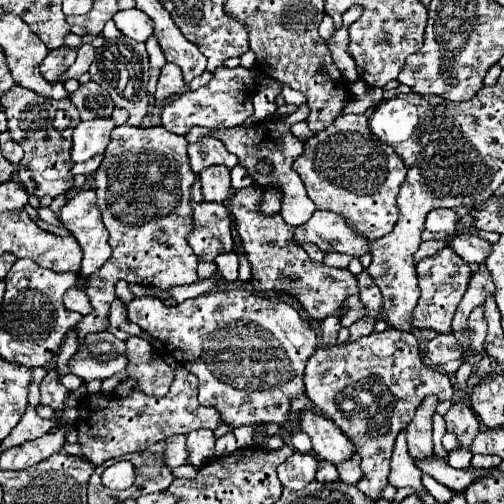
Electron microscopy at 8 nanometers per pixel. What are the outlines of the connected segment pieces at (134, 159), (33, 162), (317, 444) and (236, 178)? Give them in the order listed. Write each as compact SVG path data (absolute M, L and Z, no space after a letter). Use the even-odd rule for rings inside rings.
M117 126L111 130L111 142L105 150L103 162L95 172L97 186L97 204L101 204L103 224L109 232L109 244L113 248L111 258L87 278L85 294L93 306L81 324L77 324L79 340L89 332L101 332L107 328L109 302L115 300L117 280L127 280L143 286L157 286L167 290L171 286L193 284L197 280L199 258L189 246L189 234L193 230L193 206L191 206L191 186L195 184L197 174L189 166L187 158L187 140L179 134L165 130L163 126L155 128L131 128Z
M13 86L9 92L3 94L1 104L5 108L5 114L9 120L9 132L11 132L13 140L19 142L25 150L25 156L17 166L17 174L19 174L25 190L37 198L43 198L43 196L57 198L57 196L65 194L69 188L73 188L73 176L71 176L73 164L69 162L69 150L71 150L73 128L81 122L73 102L69 98L65 98L65 100L41 98L33 90L27 90L23 86ZM59 110L65 110L71 114L71 126L65 130L53 128L53 118Z
M305 410L301 418L301 430L309 434L313 442L313 452L319 460L327 460L331 464L341 464L355 454L355 446L341 428L337 428L329 418Z
M235 166L231 170L231 186L233 186L233 190L243 190L243 188L253 186L253 180L243 166Z

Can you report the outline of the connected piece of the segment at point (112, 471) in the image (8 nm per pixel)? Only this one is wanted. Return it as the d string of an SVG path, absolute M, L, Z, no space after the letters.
M125 460L115 462L103 472L101 480L111 490L127 490L135 482L135 466Z

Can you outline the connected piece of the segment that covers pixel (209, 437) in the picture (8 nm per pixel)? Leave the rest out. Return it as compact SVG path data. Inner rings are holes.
M201 428L187 434L187 450L189 450L189 462L193 466L205 466L213 458L213 442L215 434L213 430Z

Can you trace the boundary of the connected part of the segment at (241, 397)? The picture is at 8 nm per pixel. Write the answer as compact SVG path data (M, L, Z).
M235 288L231 292L207 292L171 306L153 296L133 298L127 306L127 314L131 322L159 338L173 358L199 378L199 404L217 408L227 426L237 428L257 422L277 424L281 428L291 426L291 400L305 392L305 364L317 348L317 334L299 310L279 298L265 298L245 288Z

